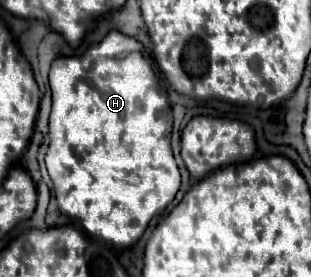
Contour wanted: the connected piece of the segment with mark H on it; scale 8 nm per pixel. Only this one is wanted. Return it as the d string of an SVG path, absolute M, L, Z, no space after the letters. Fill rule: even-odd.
M113 30L83 56L57 58L49 72L53 110L49 118L51 144L45 164L53 180L59 210L77 218L91 236L125 248L137 244L151 218L171 204L181 186L181 174L171 152L173 116L167 90L157 84L151 62L141 58L141 54L143 46L135 38Z

